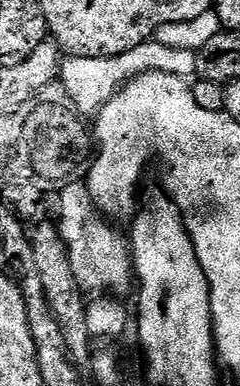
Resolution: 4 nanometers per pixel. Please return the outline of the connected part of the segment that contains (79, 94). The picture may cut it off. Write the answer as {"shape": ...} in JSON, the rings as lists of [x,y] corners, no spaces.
{"shape":[[[145,42],[125,54],[109,58],[67,56],[59,69],[59,80],[65,86],[69,98],[78,100],[79,111],[84,117],[91,118],[110,102],[128,80],[140,76],[143,72],[169,72],[172,76],[194,77],[196,75],[195,53],[181,48],[161,46],[154,42]]]}

